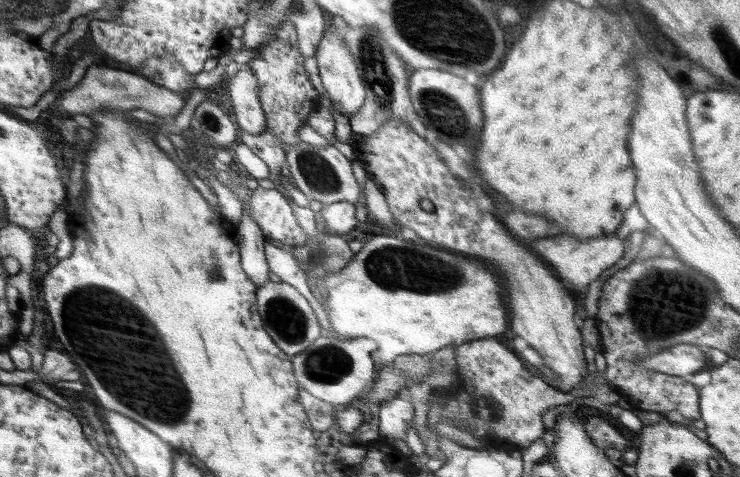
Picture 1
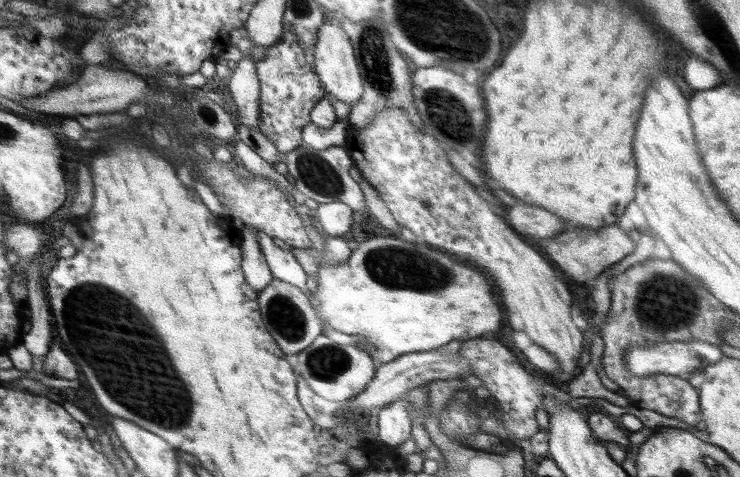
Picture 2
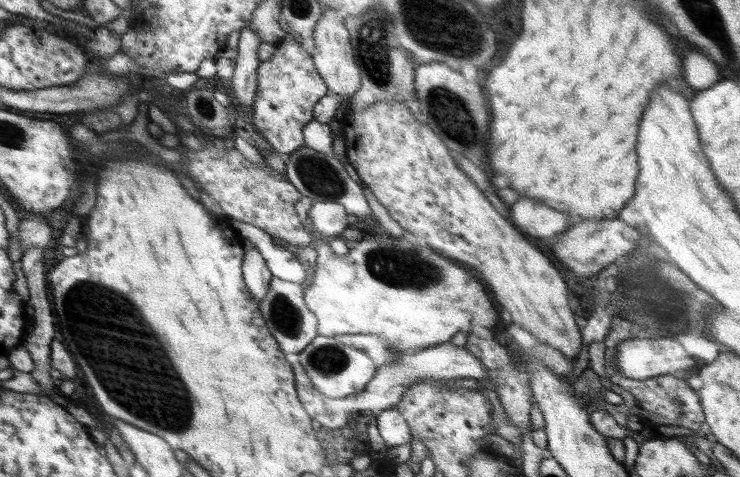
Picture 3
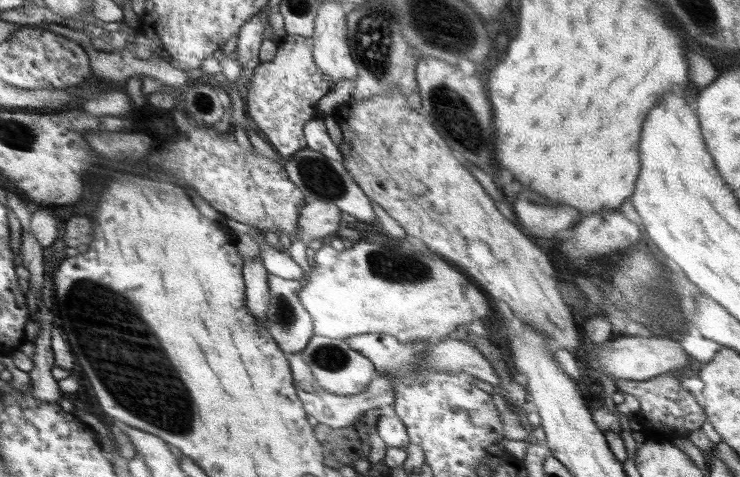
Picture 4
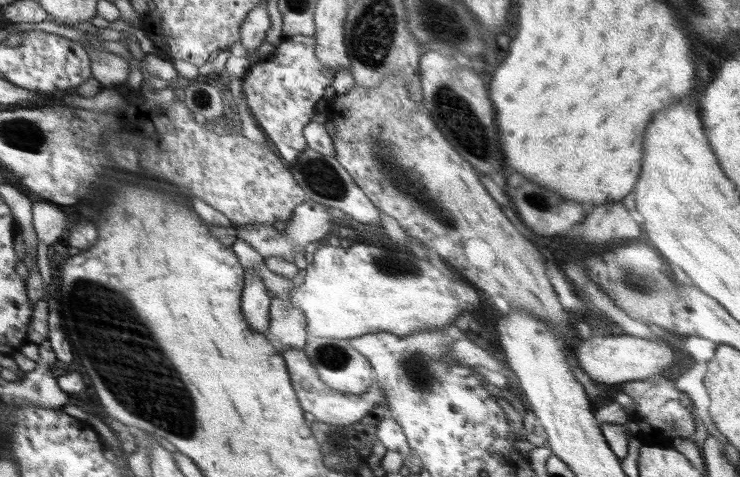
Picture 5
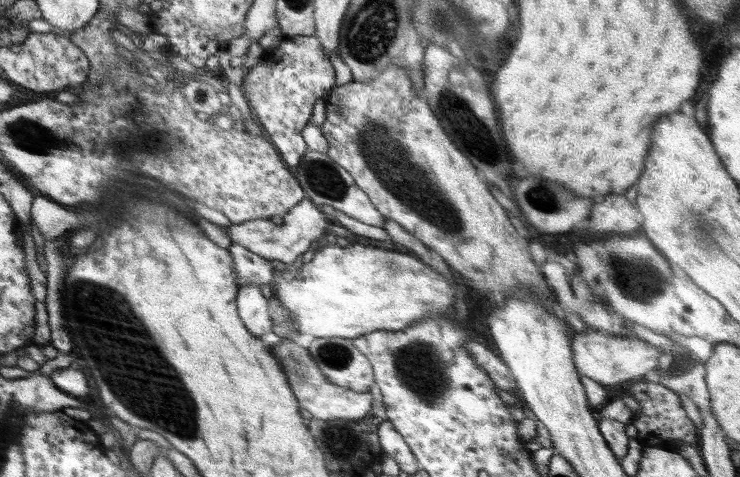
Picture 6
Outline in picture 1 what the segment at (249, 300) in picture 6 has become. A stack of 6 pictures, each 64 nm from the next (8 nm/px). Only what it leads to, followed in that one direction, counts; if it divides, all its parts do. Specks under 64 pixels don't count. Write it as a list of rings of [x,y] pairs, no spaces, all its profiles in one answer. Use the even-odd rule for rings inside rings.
[[[243,212],[241,222],[234,232],[239,236],[238,248],[241,256],[241,268],[257,288],[264,286],[273,279],[273,275],[265,257],[266,237],[260,230],[260,226],[250,218],[248,212]]]

